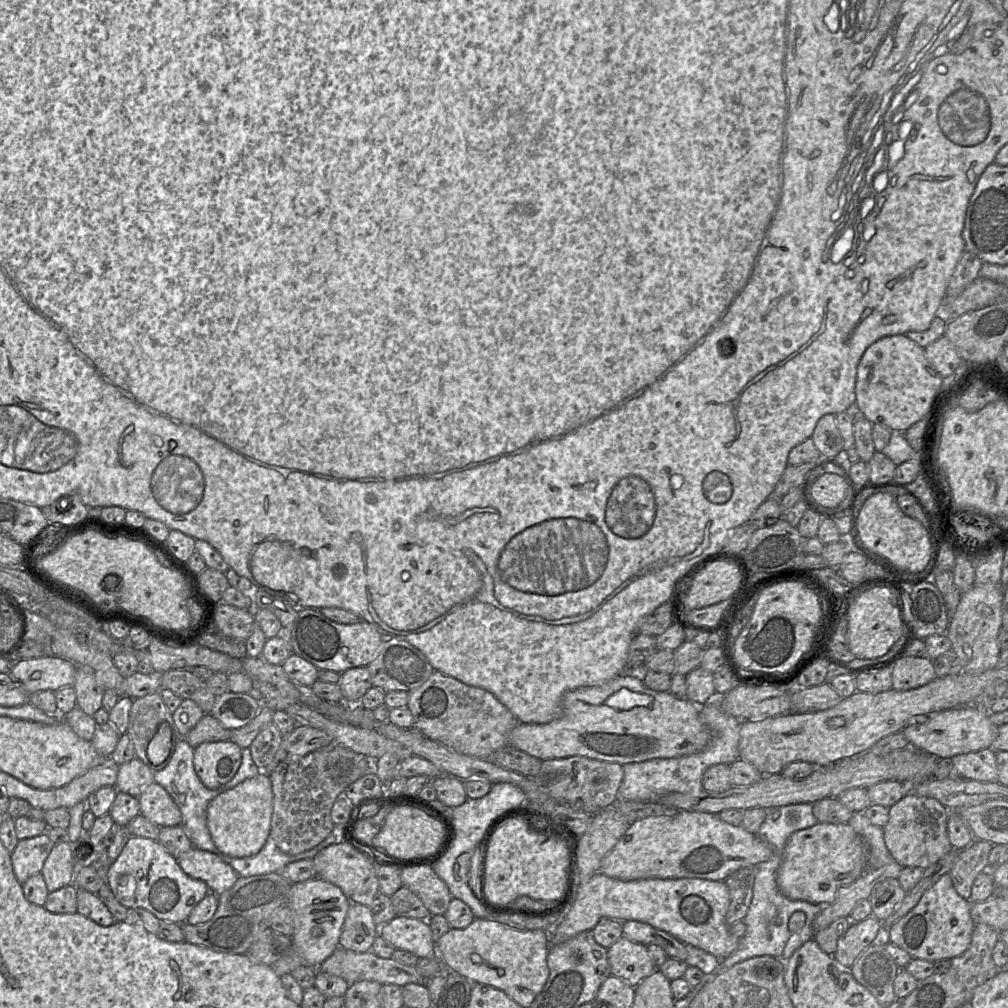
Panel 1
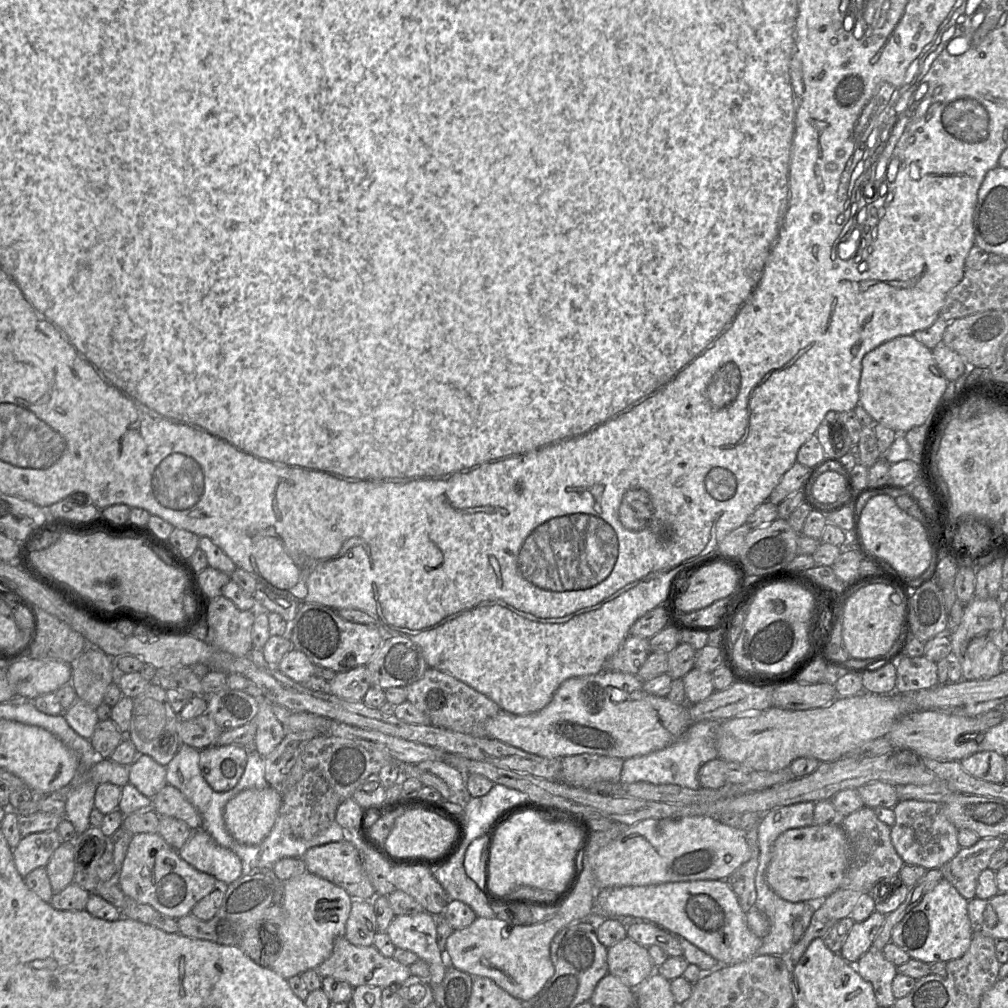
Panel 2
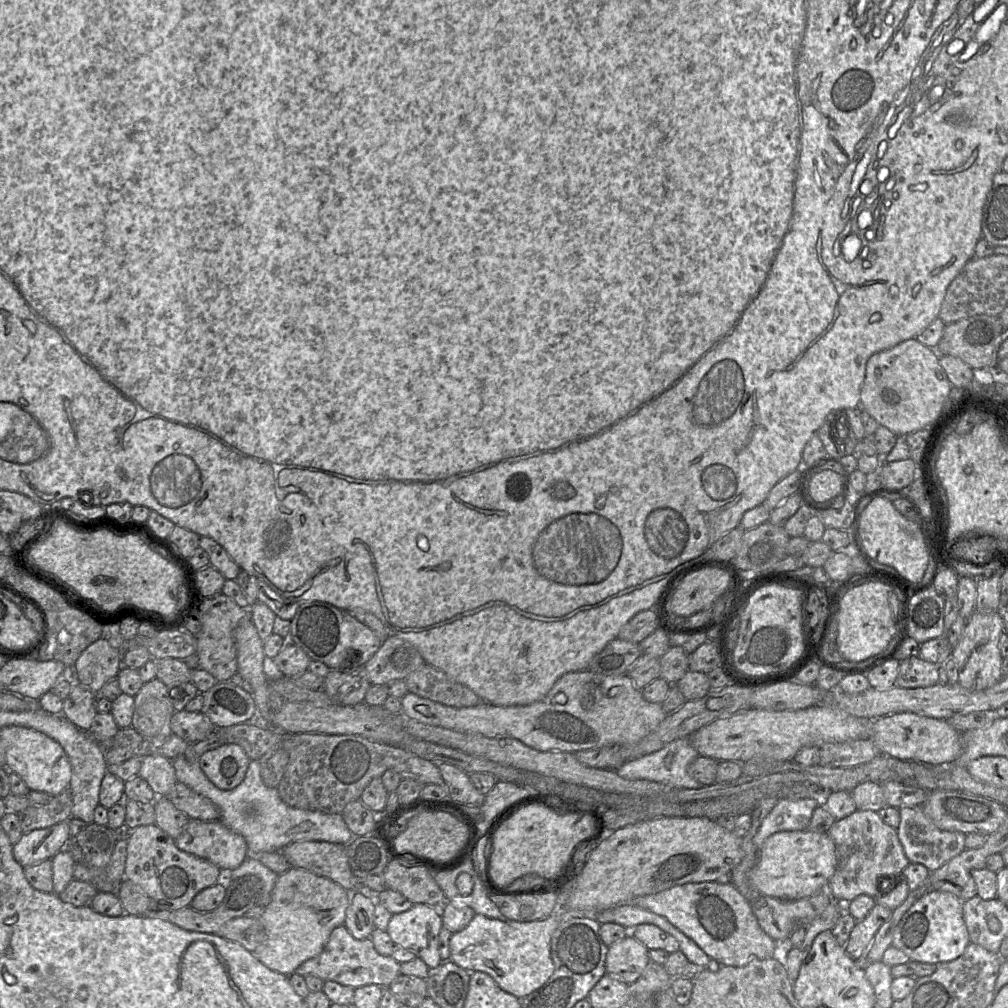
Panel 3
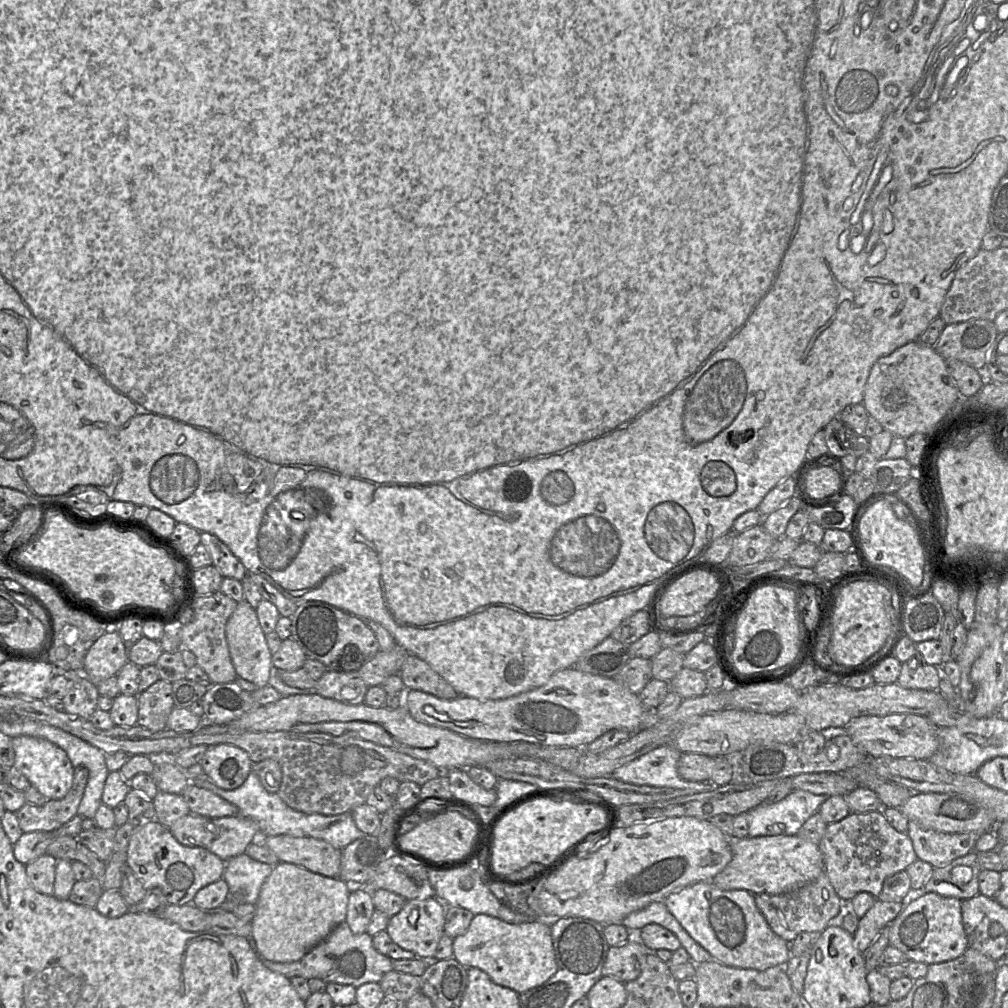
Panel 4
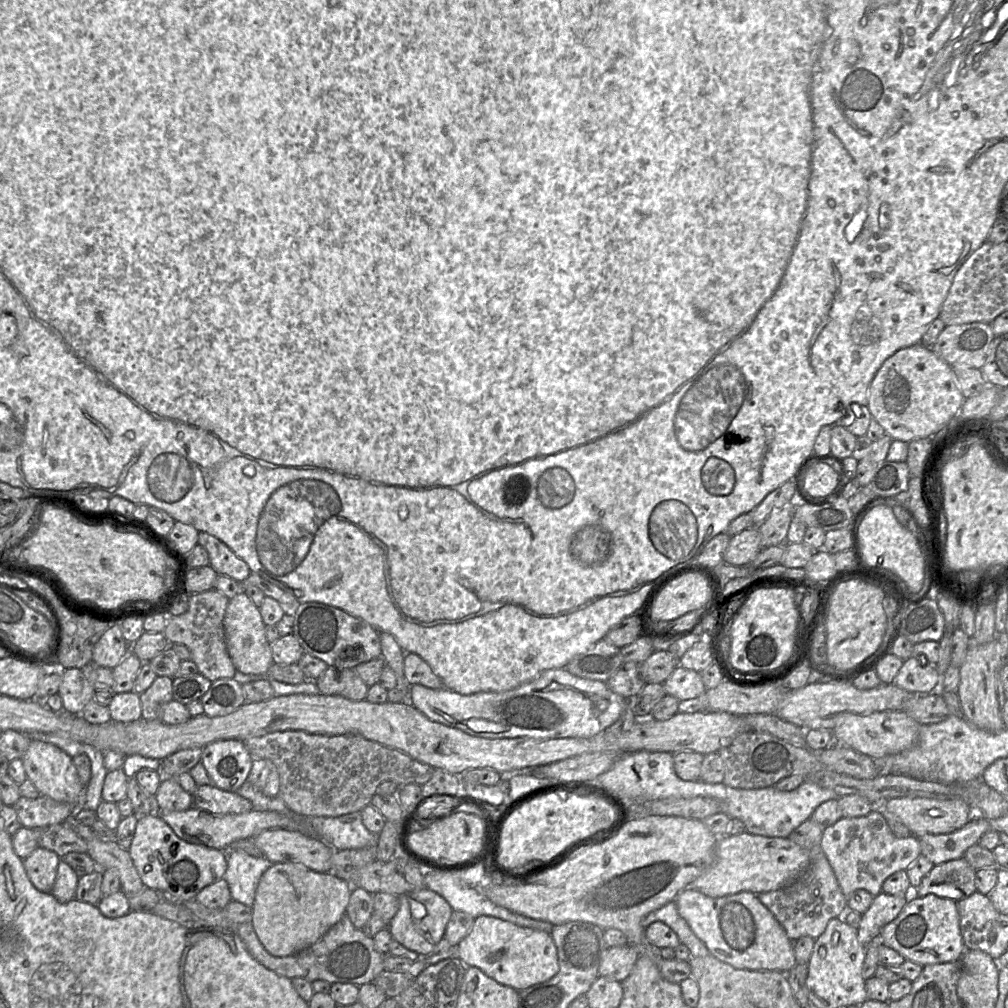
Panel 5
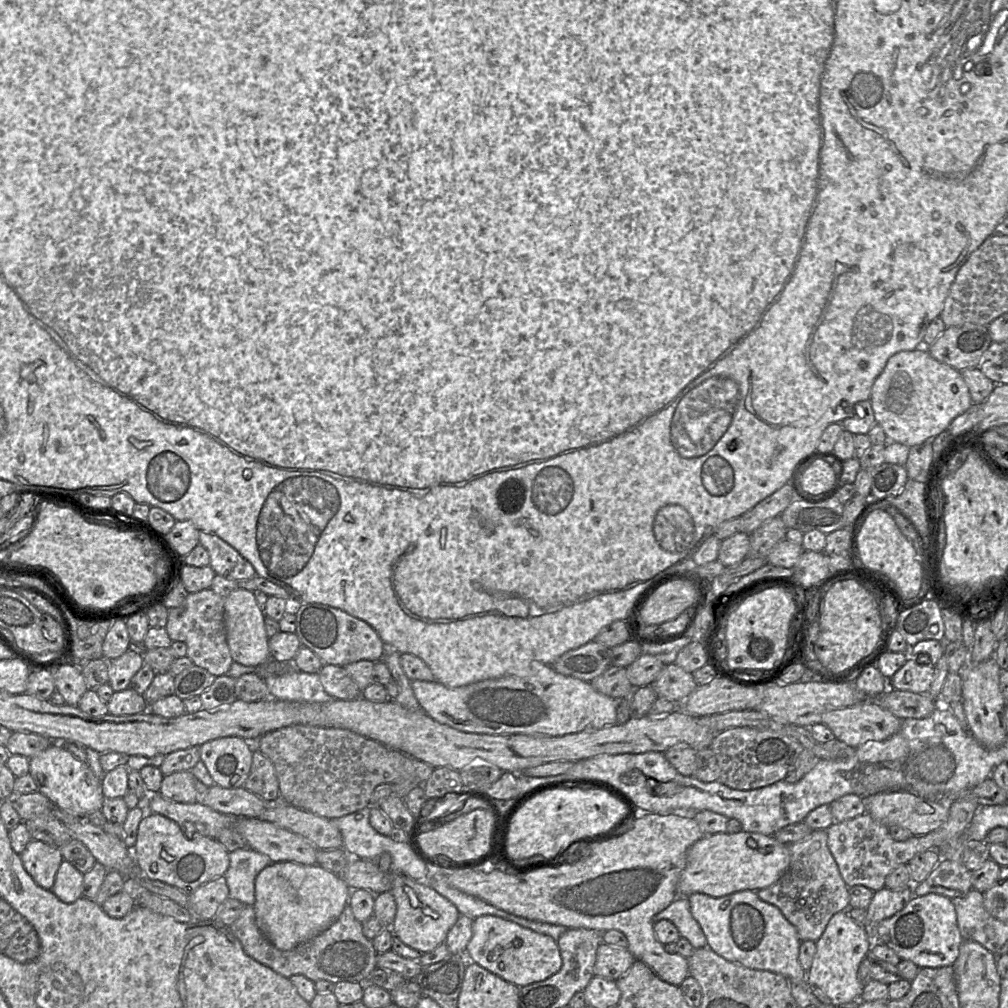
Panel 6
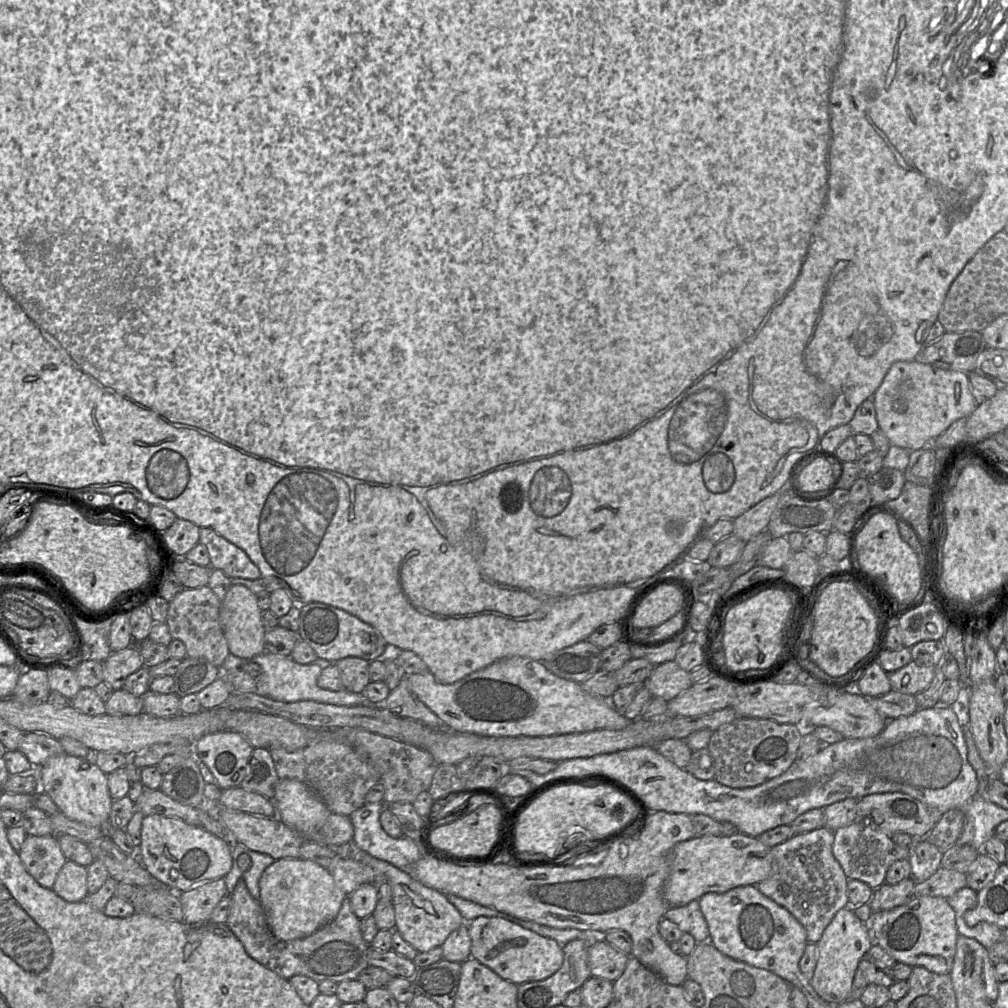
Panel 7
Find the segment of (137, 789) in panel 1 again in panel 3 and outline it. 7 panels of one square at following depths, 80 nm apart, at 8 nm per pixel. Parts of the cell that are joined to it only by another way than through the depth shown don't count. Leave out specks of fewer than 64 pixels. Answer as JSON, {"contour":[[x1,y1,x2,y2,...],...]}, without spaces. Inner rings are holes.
{"contour":[[160,755,143,757,138,776,147,781,156,798,166,796,178,782,172,761]]}

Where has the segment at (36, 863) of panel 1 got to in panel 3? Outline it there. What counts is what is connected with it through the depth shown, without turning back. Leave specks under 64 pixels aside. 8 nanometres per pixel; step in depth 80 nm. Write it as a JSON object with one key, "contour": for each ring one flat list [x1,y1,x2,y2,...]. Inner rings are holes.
{"contour":[[69,821,23,833,13,845,13,856,23,867,52,859,70,843]]}

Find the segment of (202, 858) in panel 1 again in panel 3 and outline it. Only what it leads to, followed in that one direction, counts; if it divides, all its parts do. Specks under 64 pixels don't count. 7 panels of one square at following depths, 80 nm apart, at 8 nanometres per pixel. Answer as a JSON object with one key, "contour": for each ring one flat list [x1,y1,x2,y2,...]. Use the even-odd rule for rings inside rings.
{"contour":[[190,819,175,842,180,850,212,862,225,873,248,857,245,838,220,820]]}

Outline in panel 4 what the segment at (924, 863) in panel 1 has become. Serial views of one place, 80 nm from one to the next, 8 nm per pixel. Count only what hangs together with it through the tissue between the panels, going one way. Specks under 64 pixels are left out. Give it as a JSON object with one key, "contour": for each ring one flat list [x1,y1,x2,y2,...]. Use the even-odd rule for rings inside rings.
{"contour":[[909,821,907,830,918,859,928,862,934,868,943,867,974,851,976,841,984,833,941,832,925,828,915,821]]}

